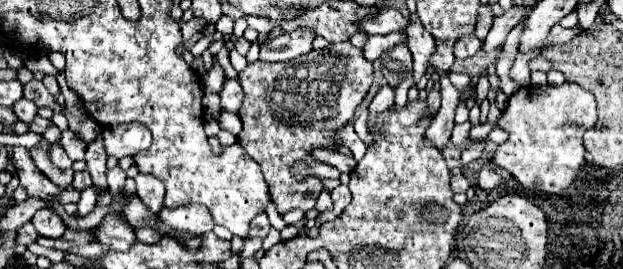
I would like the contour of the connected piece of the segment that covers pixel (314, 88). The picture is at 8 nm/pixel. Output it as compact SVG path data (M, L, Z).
M349 42L333 44L327 52L311 50L309 54L291 62L261 62L259 80L239 80L245 90L245 102L241 104L239 118L243 130L239 144L261 166L265 182L269 186L271 200L277 204L279 214L301 208L311 210L323 190L321 180L309 178L297 182L291 178L291 166L295 160L313 162L309 150L315 146L333 148L335 128L347 124L353 118L355 108L365 98L373 82L373 66L365 60L363 50Z

